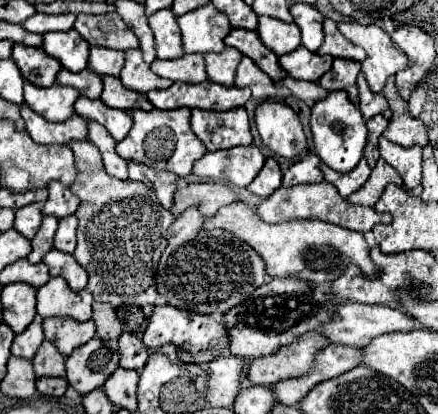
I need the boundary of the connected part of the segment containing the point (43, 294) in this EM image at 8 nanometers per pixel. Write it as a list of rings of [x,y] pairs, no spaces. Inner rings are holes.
[[[53,277],[49,283],[37,289],[37,313],[47,317],[71,317],[75,321],[91,319],[93,297],[87,289],[71,291],[65,279]]]

